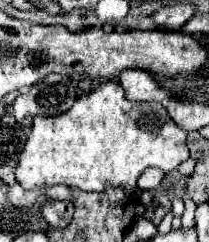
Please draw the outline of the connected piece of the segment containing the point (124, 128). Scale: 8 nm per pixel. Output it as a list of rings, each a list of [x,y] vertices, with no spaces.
[[[104,82],[96,90],[80,96],[68,112],[50,118],[42,116],[34,118],[32,132],[28,136],[28,142],[24,144],[24,150],[16,166],[16,180],[26,190],[40,188],[40,184],[44,186],[64,184],[64,186],[76,186],[84,192],[104,192],[106,186],[112,184],[112,186],[124,186],[130,192],[138,192],[136,180],[148,166],[156,166],[164,174],[168,174],[176,170],[178,164],[190,158],[190,150],[186,146],[186,134],[188,134],[186,130],[182,130],[176,122],[172,122],[164,106],[156,102],[130,102],[124,96],[124,90],[118,82]]]

